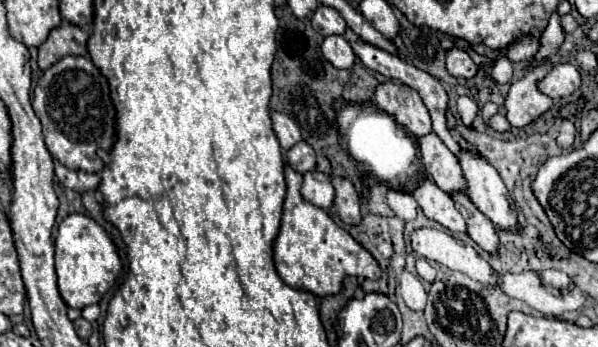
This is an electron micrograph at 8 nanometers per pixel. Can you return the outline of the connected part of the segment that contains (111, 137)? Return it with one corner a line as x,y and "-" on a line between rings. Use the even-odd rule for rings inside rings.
68,56
48,68
36,84
32,108
42,122
44,142
60,164
92,174
104,170
98,150
110,152
116,142
116,108
110,98
108,80
88,56

